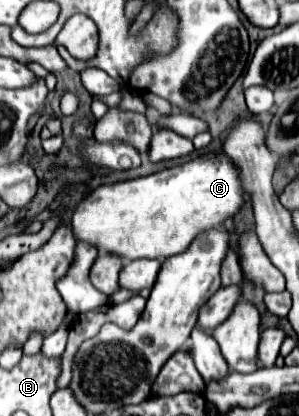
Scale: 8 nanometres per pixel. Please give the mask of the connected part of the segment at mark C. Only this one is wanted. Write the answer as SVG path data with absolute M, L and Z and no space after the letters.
M202 155L184 165L158 171L148 177L120 181L114 185L100 185L86 199L82 199L72 215L72 231L80 241L96 243L100 251L110 251L122 255L122 259L168 259L172 255L184 253L190 243L204 231L216 229L226 219L232 219L244 209L246 189L242 185L242 173L238 165L226 155Z

